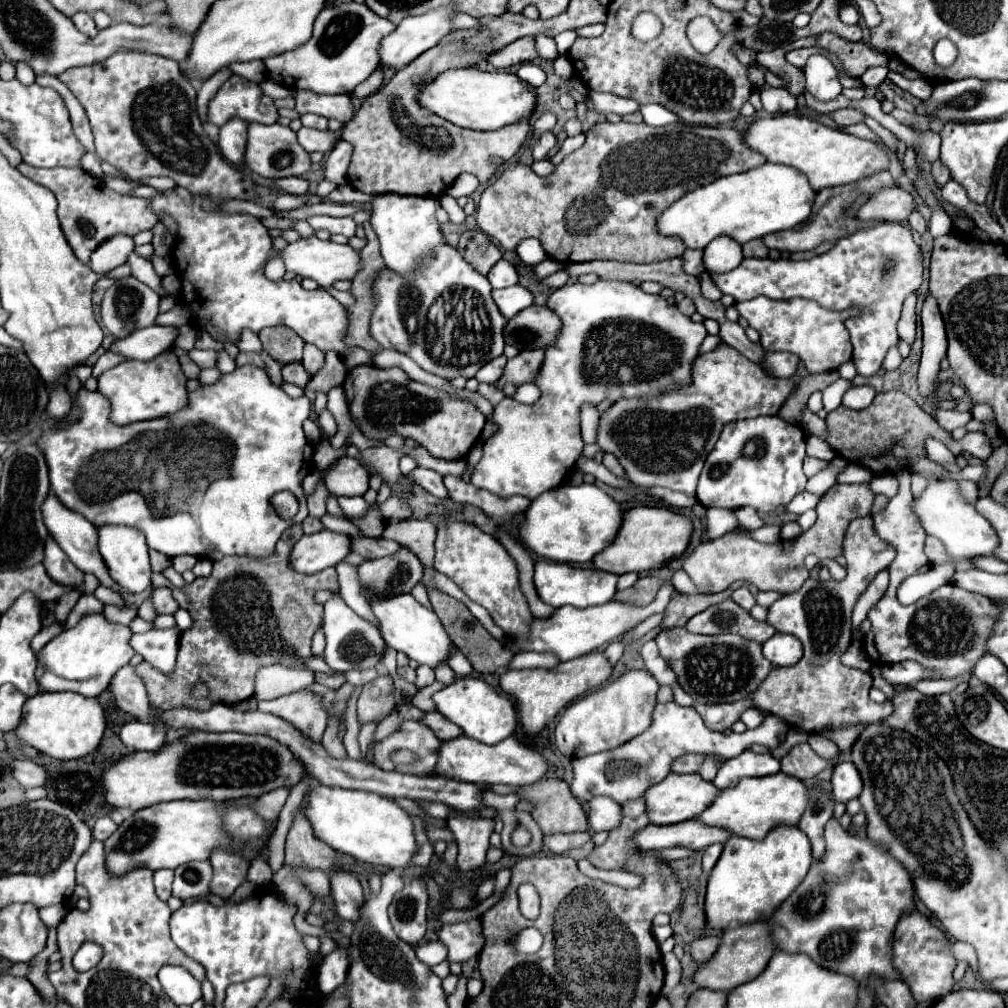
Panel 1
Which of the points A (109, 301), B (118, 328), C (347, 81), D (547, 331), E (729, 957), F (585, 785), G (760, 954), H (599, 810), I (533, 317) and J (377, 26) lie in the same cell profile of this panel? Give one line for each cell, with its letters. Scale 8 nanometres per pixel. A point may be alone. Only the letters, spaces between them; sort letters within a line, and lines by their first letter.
A B
C J
D I
E G
F
H

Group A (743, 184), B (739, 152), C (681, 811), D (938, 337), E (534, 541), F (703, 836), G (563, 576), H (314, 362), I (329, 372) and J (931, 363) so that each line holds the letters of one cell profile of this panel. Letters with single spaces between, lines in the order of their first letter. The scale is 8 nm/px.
A
B
C
D J
E
F
G
H
I

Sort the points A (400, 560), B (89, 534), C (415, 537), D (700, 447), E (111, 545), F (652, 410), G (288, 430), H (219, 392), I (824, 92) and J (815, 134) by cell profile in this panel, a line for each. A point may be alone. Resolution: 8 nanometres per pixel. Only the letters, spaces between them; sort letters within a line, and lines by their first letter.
A
B
C
D F
E
G H
I
J

